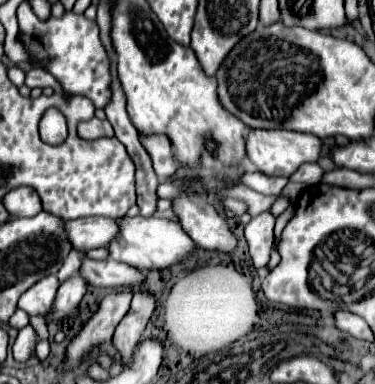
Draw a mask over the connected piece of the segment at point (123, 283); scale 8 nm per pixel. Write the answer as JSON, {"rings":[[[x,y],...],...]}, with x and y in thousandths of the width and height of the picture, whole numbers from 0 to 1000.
{"rings":[[[224,672],[213,714],[235,729],[245,745],[267,750],[331,750],[368,760],[389,740],[389,714],[357,693],[336,693],[325,682],[288,677],[240,677]]]}

